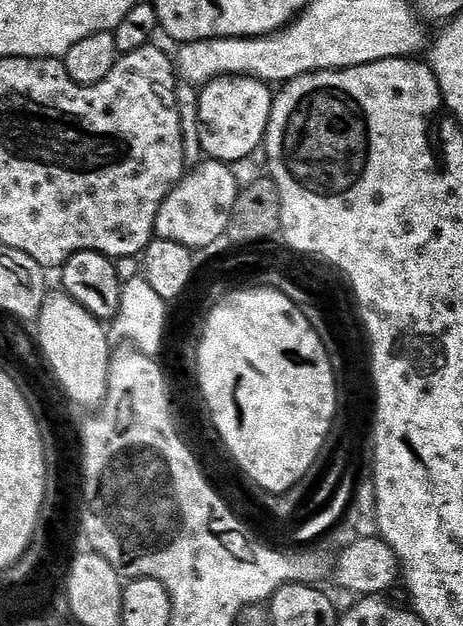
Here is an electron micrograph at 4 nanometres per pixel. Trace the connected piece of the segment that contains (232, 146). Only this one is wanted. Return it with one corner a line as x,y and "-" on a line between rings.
217,76
215,80
208,81
199,89
200,101
196,104
196,120
200,123
200,148
205,153
205,157
213,160
221,160
223,162
238,162
246,156
259,153
262,148
262,141
264,139
264,127
268,124
268,112
272,108
272,98
274,95
273,89
265,81
256,80
253,76

